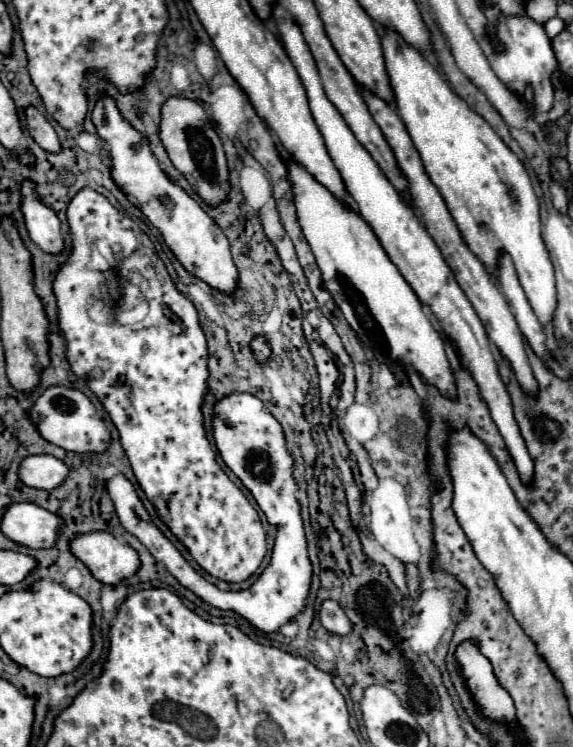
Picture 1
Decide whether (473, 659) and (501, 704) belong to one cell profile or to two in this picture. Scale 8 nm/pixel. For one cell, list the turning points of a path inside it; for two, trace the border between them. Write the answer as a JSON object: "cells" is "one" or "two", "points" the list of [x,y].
{"cells":"one","points":[[484,685]]}

